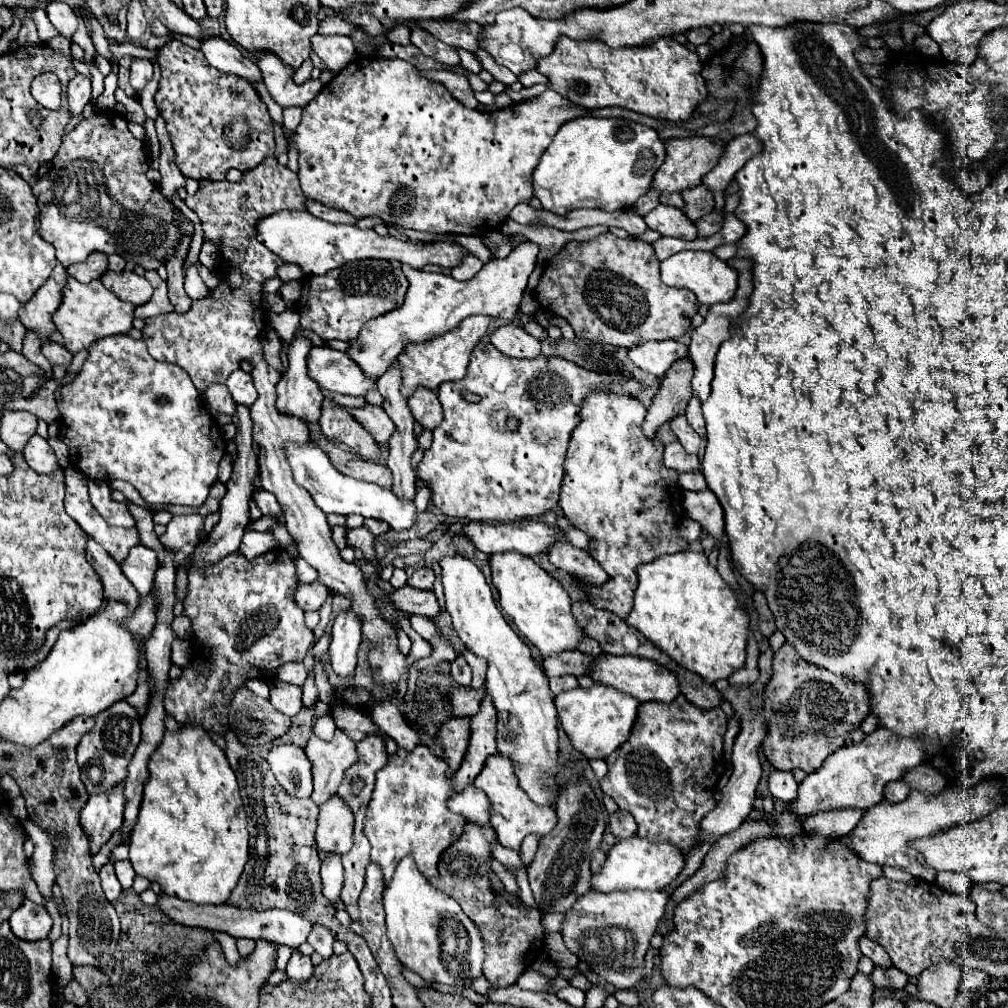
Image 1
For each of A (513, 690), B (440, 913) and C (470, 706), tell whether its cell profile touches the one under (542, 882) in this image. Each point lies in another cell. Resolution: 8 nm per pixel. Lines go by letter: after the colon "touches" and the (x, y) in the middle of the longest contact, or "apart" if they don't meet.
A: touches (559, 795)
B: apart
C: apart

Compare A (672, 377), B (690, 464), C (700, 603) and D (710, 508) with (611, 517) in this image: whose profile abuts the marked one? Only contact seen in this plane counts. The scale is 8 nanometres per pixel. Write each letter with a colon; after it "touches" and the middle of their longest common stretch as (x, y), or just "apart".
A: touches (642, 428)
B: touches (665, 465)
C: touches (637, 575)
D: touches (682, 504)

